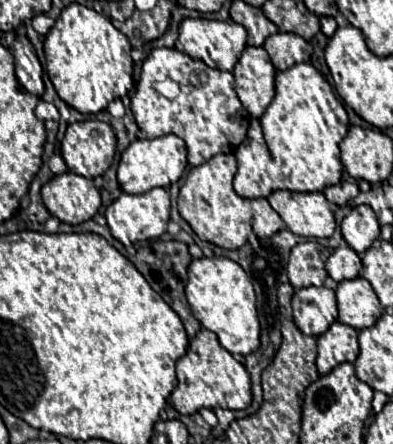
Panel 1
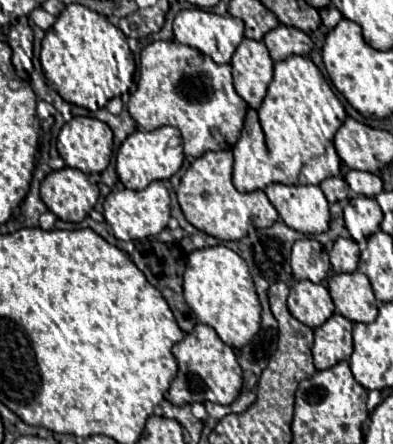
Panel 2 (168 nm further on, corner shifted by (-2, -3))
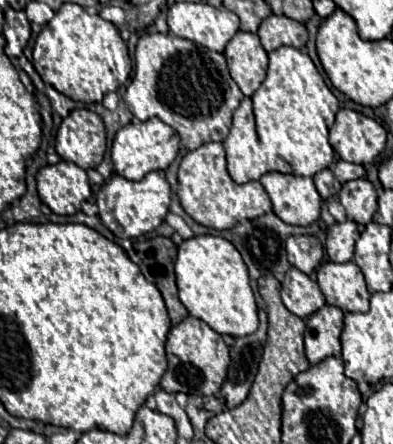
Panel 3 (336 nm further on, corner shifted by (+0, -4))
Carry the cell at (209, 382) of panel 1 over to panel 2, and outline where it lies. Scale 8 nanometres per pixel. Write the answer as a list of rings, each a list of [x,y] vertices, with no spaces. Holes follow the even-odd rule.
[[[198,323],[192,333],[186,333],[180,343],[172,347],[172,353],[178,361],[178,375],[168,389],[168,401],[176,407],[184,407],[186,403],[218,403],[218,405],[232,405],[242,389],[242,369],[236,361],[232,347],[228,347],[218,333]]]

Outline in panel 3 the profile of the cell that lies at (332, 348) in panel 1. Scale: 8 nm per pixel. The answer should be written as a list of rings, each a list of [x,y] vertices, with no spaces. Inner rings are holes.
[[[322,306],[306,320],[304,350],[310,364],[318,364],[328,356],[340,356],[344,312],[336,306]]]

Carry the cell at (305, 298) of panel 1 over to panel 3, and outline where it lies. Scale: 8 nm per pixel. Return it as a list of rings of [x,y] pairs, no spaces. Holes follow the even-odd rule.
[[[290,268],[282,280],[282,302],[284,306],[300,316],[300,318],[310,318],[316,310],[320,310],[324,302],[324,294],[320,292],[320,286],[304,272]]]

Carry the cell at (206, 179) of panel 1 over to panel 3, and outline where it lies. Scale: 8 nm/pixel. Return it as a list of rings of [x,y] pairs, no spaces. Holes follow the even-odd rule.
[[[206,142],[196,150],[190,150],[178,168],[178,190],[182,208],[202,226],[214,230],[228,230],[242,218],[258,218],[272,210],[272,202],[260,182],[236,184],[228,170],[224,158],[224,146],[220,142]]]

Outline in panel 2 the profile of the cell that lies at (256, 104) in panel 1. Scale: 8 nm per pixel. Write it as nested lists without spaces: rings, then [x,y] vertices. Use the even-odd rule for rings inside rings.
[[[244,39],[230,61],[236,93],[252,107],[262,105],[266,89],[274,75],[274,61],[262,41]]]

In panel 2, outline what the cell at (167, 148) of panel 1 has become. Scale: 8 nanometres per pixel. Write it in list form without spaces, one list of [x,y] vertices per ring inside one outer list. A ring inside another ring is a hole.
[[[160,127],[154,131],[136,131],[132,133],[116,153],[116,171],[126,189],[146,189],[152,181],[170,179],[180,171],[184,163],[182,153],[182,139],[180,131],[174,127]]]

